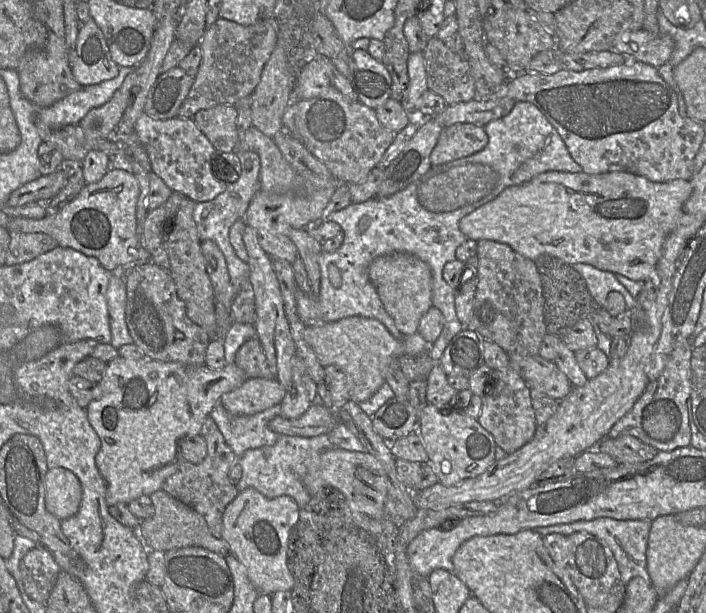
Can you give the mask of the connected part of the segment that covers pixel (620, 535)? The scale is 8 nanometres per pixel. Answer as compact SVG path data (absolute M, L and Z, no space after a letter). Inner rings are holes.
M602 517L593 520L537 527L533 530L543 537L551 533L569 535L576 532L586 532L604 540L616 559L622 583L626 585L634 577L641 577L646 583L652 584L647 571L647 546L650 529L651 521L649 520L616 520Z

